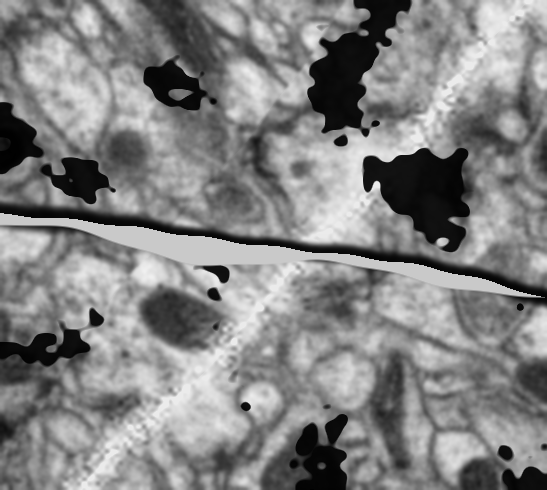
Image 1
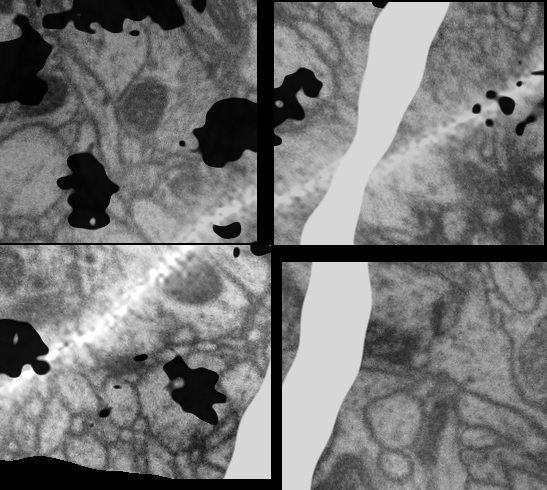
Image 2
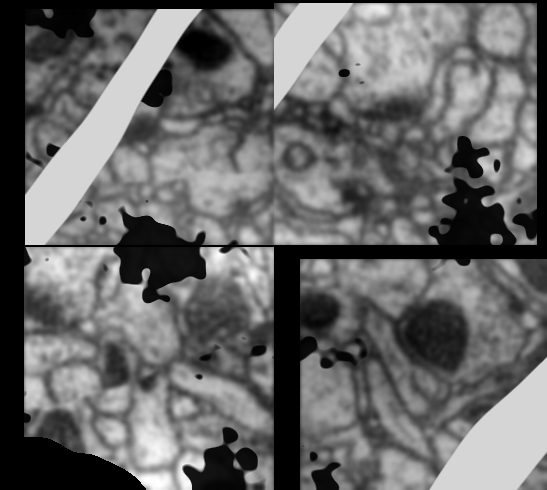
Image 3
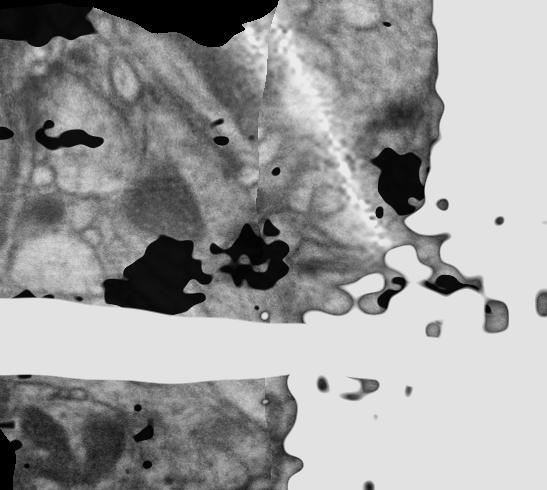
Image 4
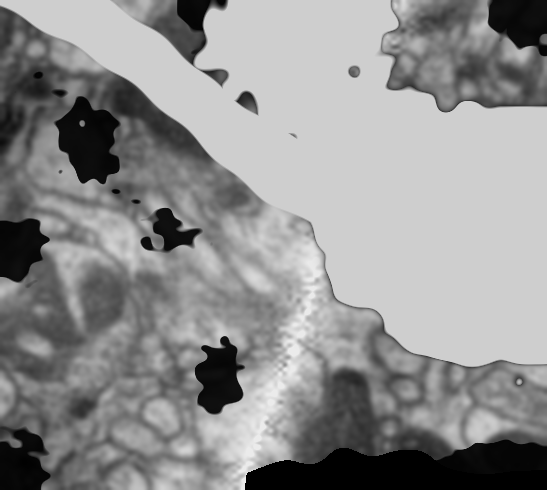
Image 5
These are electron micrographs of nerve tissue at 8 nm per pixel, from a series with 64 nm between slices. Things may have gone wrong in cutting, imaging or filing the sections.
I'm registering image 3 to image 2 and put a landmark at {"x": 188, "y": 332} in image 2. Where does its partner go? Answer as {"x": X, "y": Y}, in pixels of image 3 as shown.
{"x": 200, "y": 103}

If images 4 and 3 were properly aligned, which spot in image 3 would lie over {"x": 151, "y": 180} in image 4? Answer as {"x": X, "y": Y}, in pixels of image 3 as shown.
{"x": 431, "y": 301}

